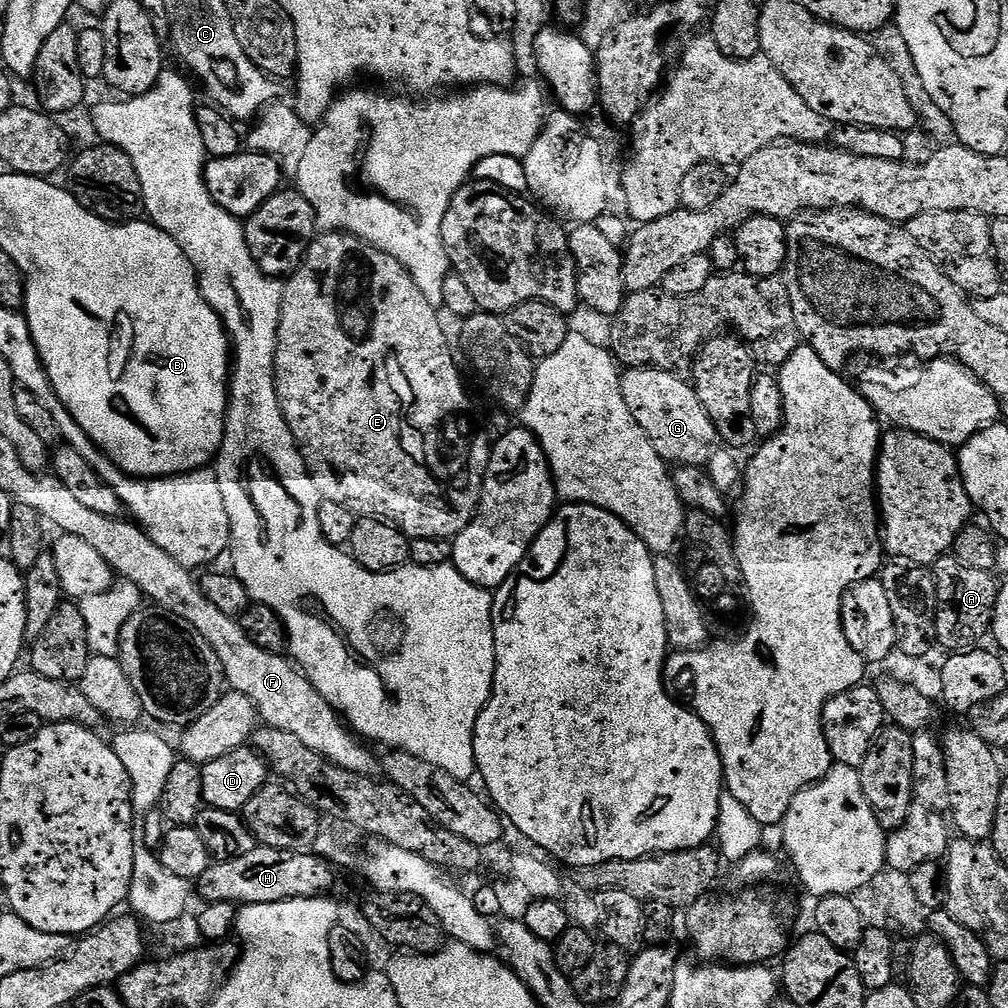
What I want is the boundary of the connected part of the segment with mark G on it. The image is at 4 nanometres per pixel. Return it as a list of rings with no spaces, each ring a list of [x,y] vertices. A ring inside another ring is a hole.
[[[630,368],[621,375],[620,385],[626,406],[630,406],[630,414],[634,414],[634,422],[642,426],[665,462],[672,466],[704,468],[717,452],[721,438],[695,387],[685,380],[677,373],[657,368]]]

